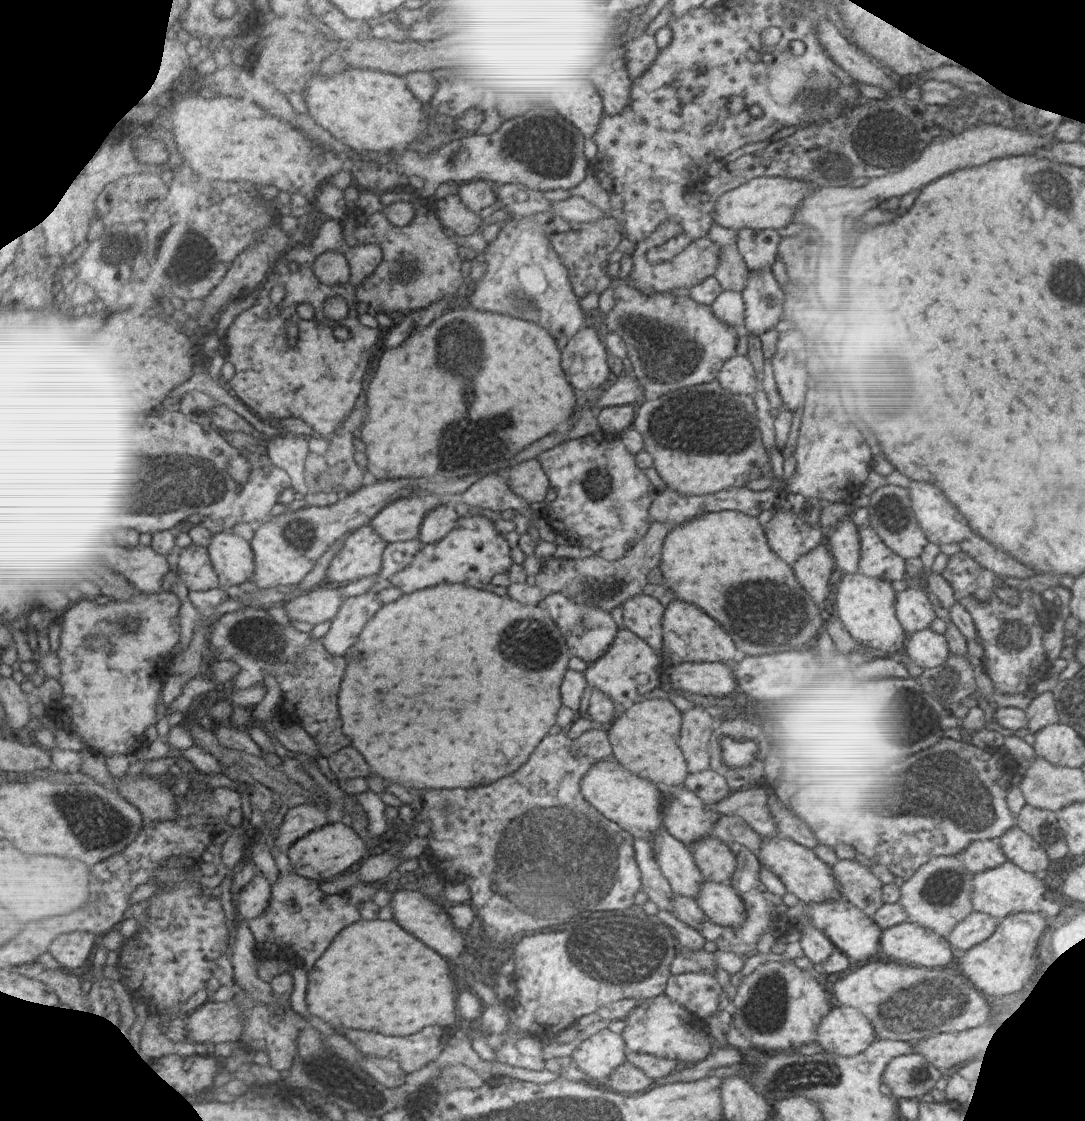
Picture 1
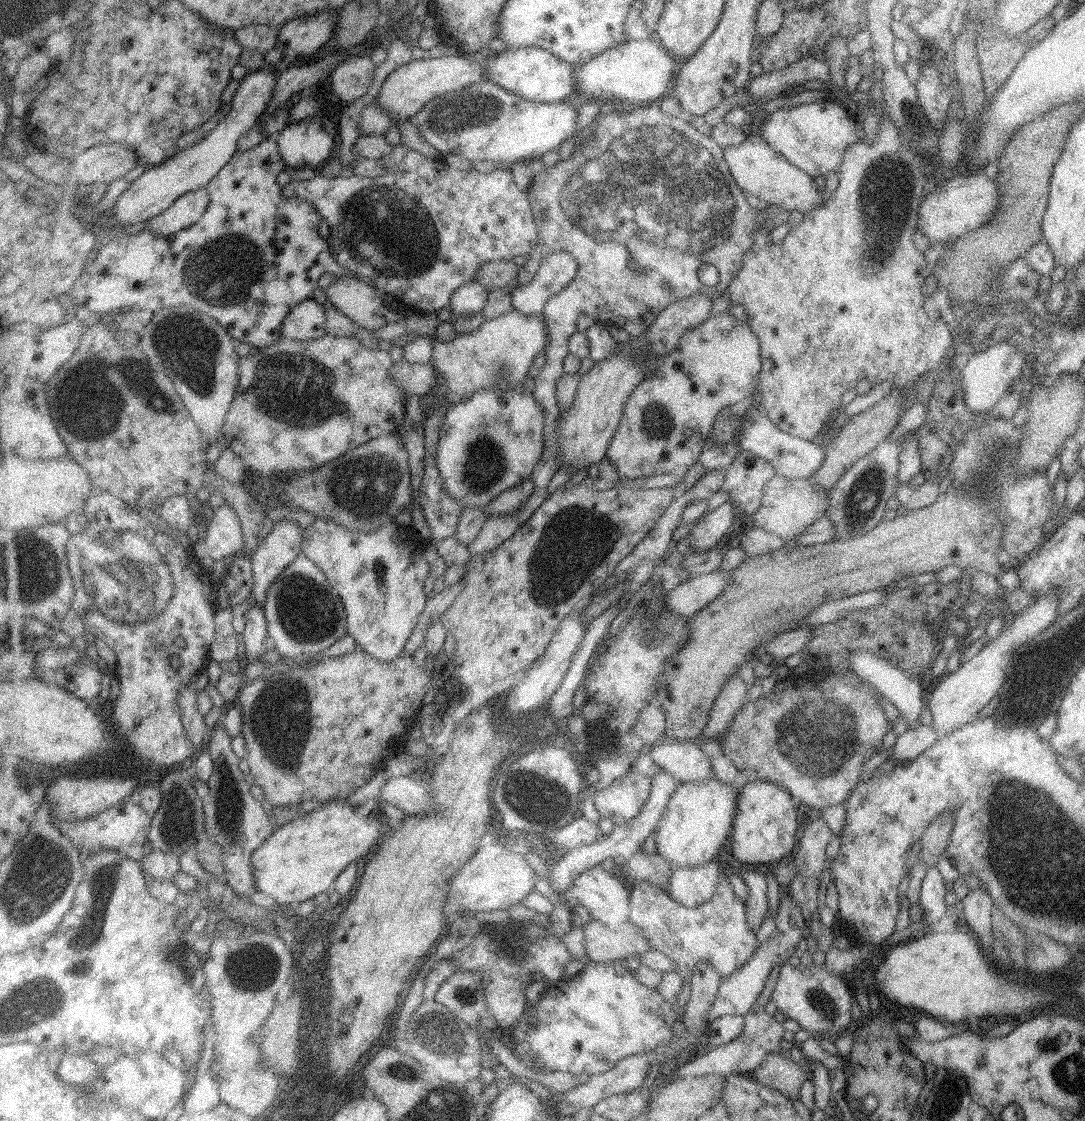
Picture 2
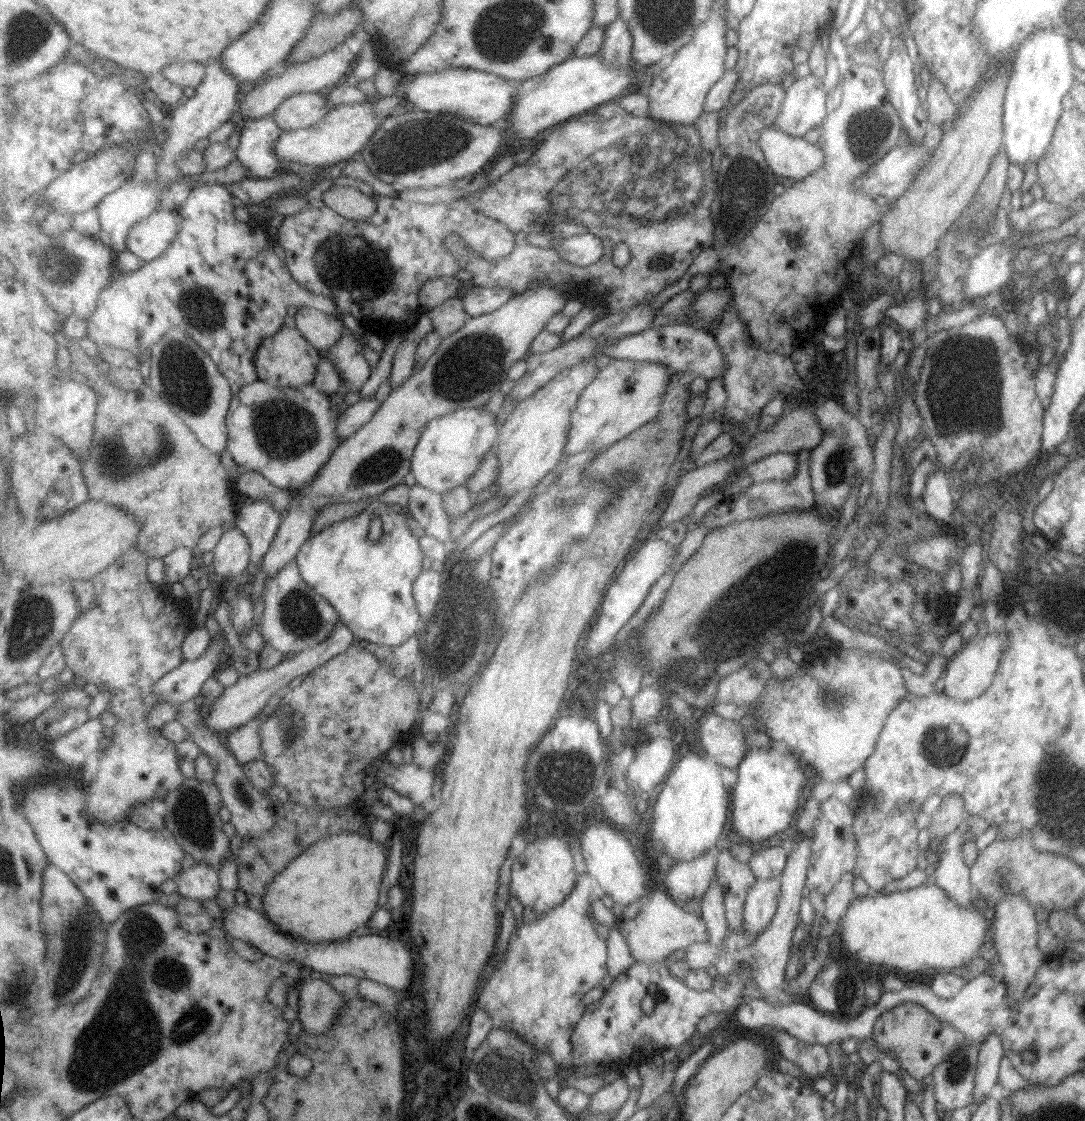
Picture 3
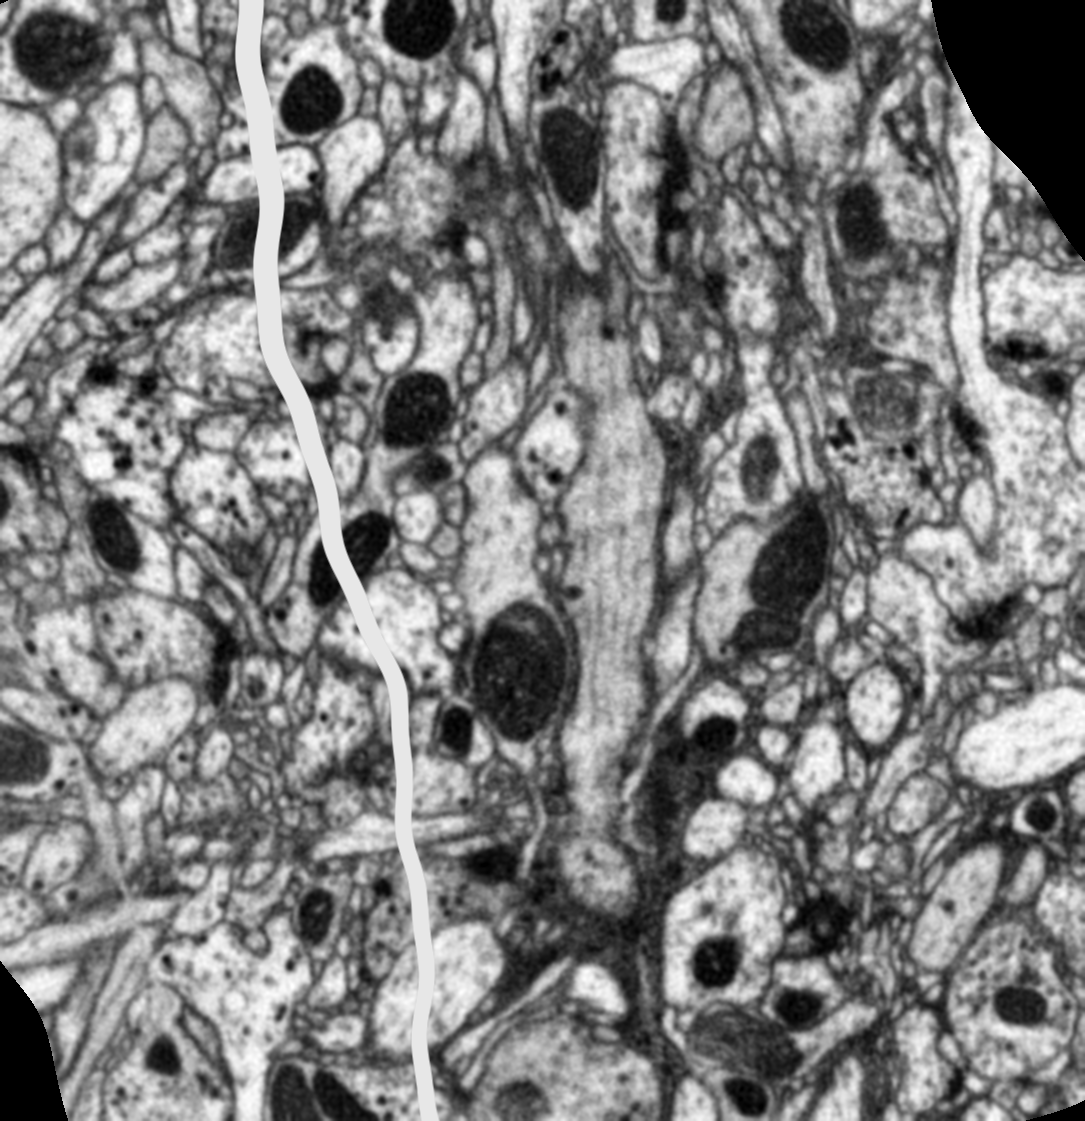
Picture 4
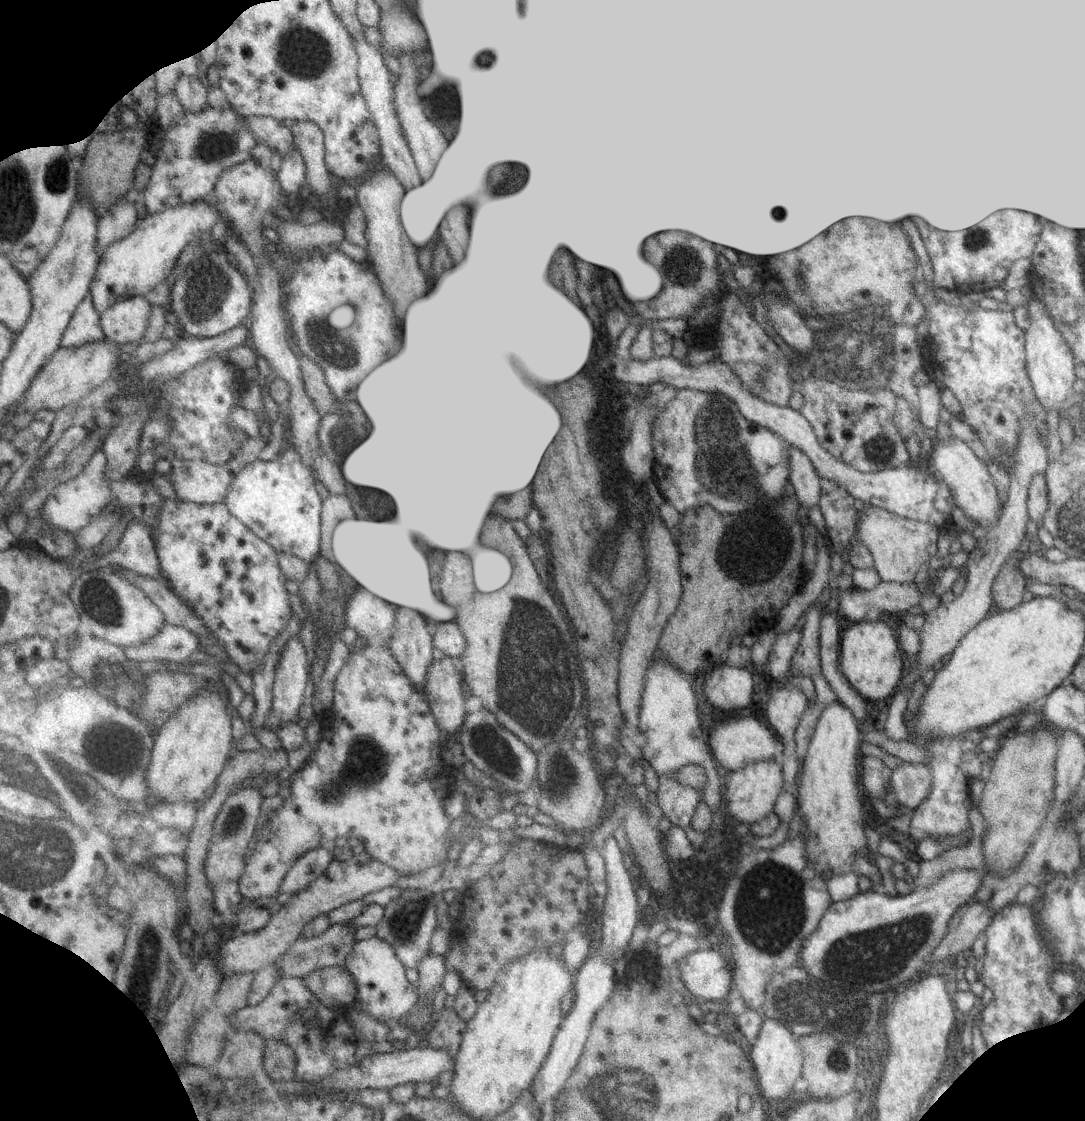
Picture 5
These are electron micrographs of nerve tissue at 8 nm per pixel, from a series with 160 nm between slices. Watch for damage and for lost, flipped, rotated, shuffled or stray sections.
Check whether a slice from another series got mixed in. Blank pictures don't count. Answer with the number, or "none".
1

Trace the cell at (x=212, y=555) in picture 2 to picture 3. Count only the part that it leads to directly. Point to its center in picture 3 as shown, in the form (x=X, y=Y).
(x=232, y=555)

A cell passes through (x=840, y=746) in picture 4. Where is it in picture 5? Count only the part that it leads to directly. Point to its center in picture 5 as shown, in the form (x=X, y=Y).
(x=831, y=809)

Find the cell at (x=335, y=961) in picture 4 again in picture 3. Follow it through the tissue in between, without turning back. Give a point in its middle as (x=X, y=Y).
(x=203, y=883)

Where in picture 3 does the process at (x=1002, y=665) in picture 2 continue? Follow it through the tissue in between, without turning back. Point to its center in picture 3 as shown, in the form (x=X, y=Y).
(x=971, y=671)

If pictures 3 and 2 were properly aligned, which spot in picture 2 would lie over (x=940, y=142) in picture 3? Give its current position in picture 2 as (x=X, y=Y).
(x=980, y=195)

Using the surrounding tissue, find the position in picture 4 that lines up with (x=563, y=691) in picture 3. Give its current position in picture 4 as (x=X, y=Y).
(x=665, y=681)

